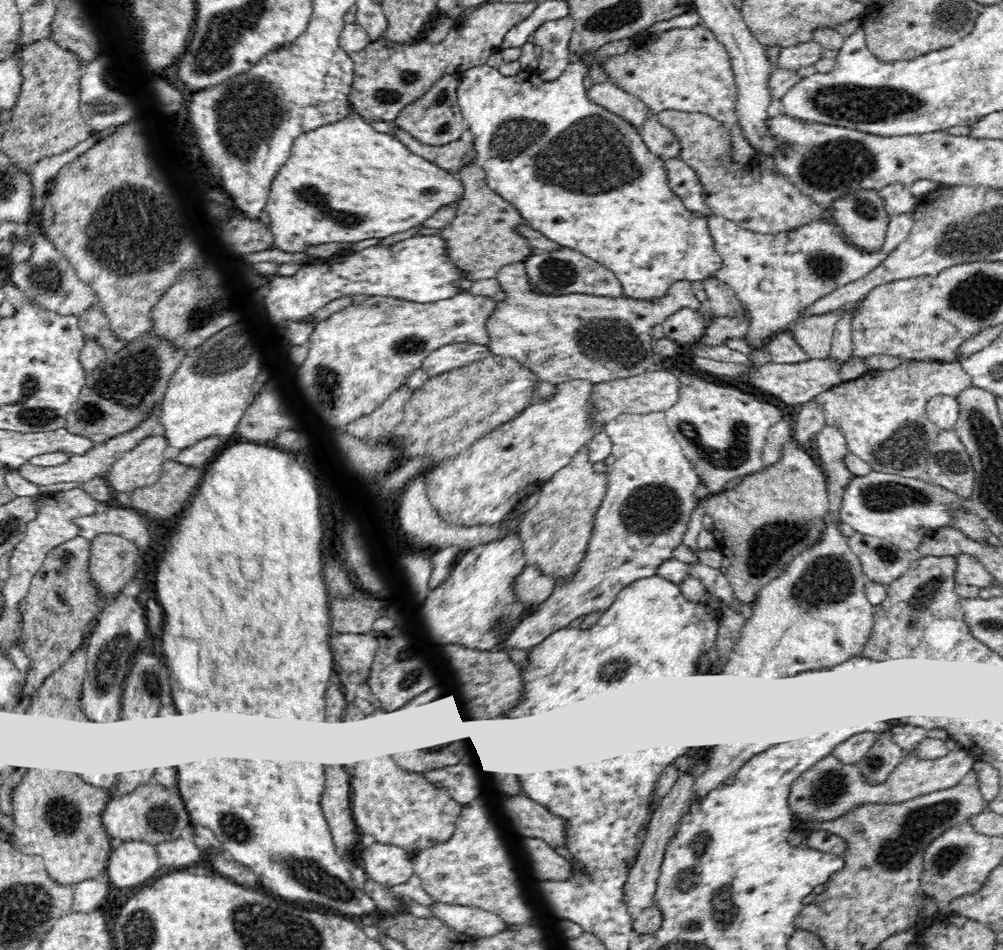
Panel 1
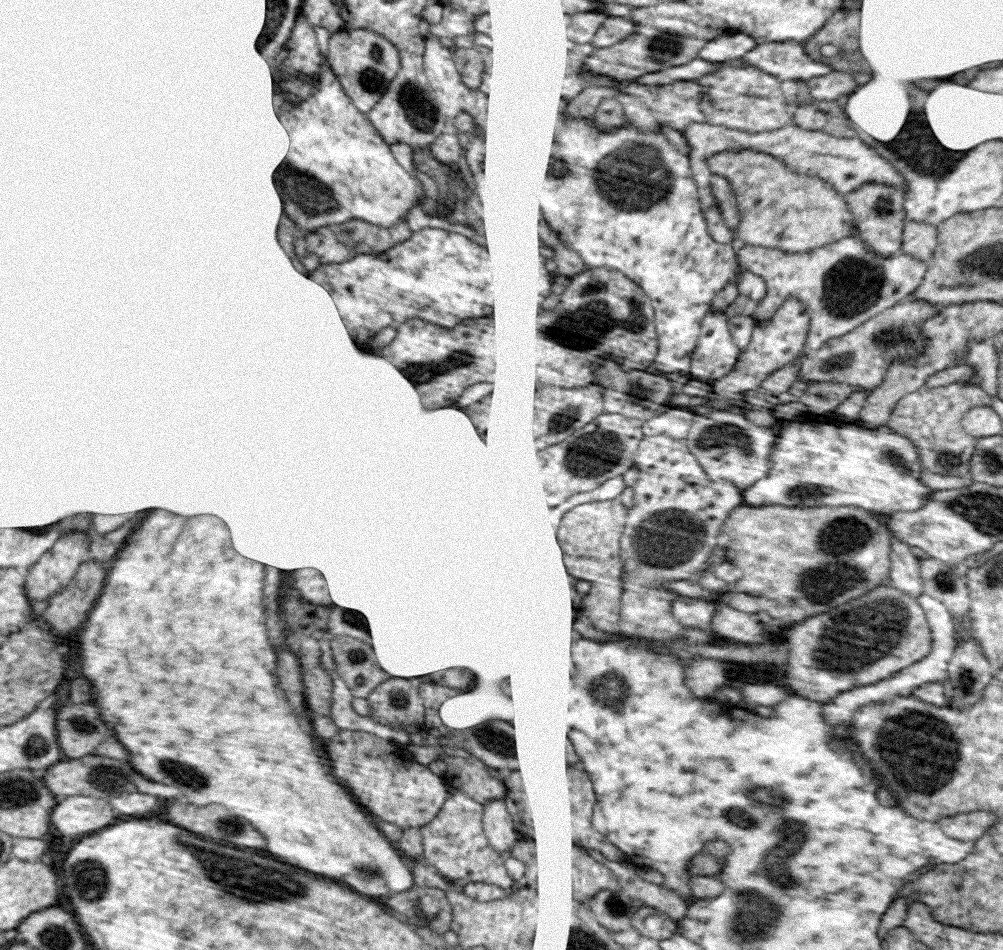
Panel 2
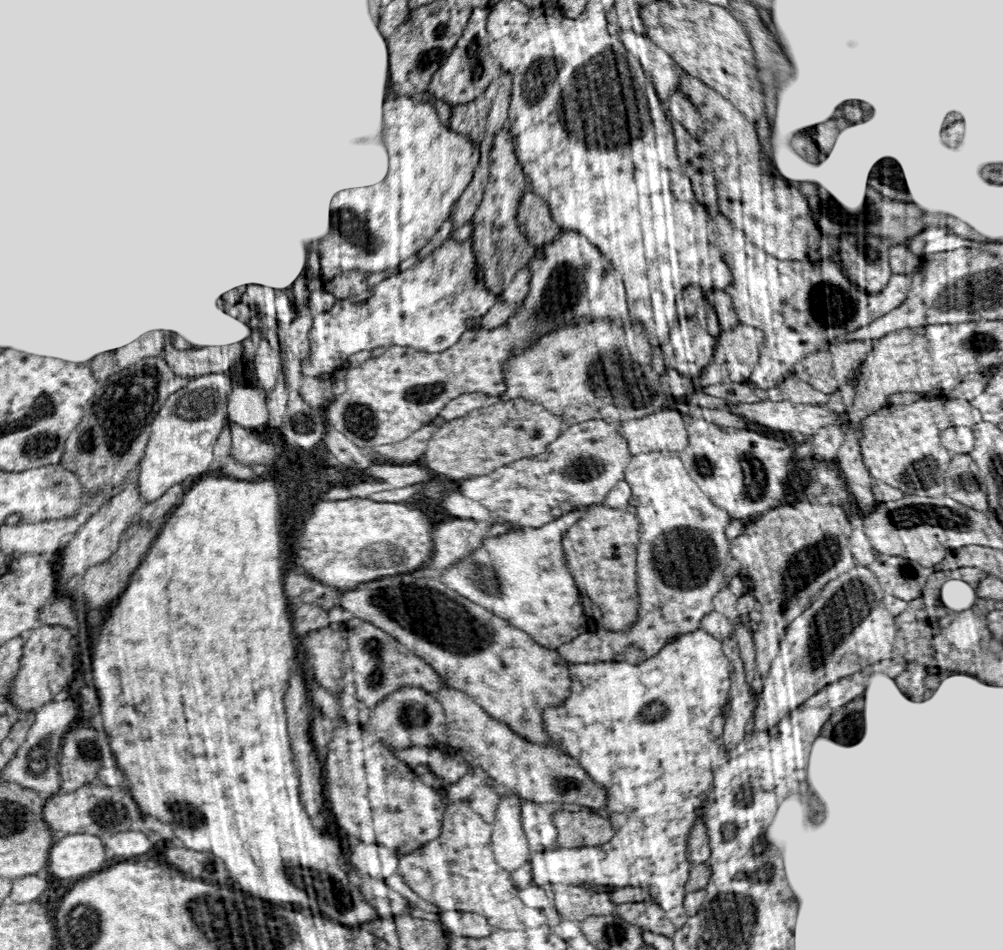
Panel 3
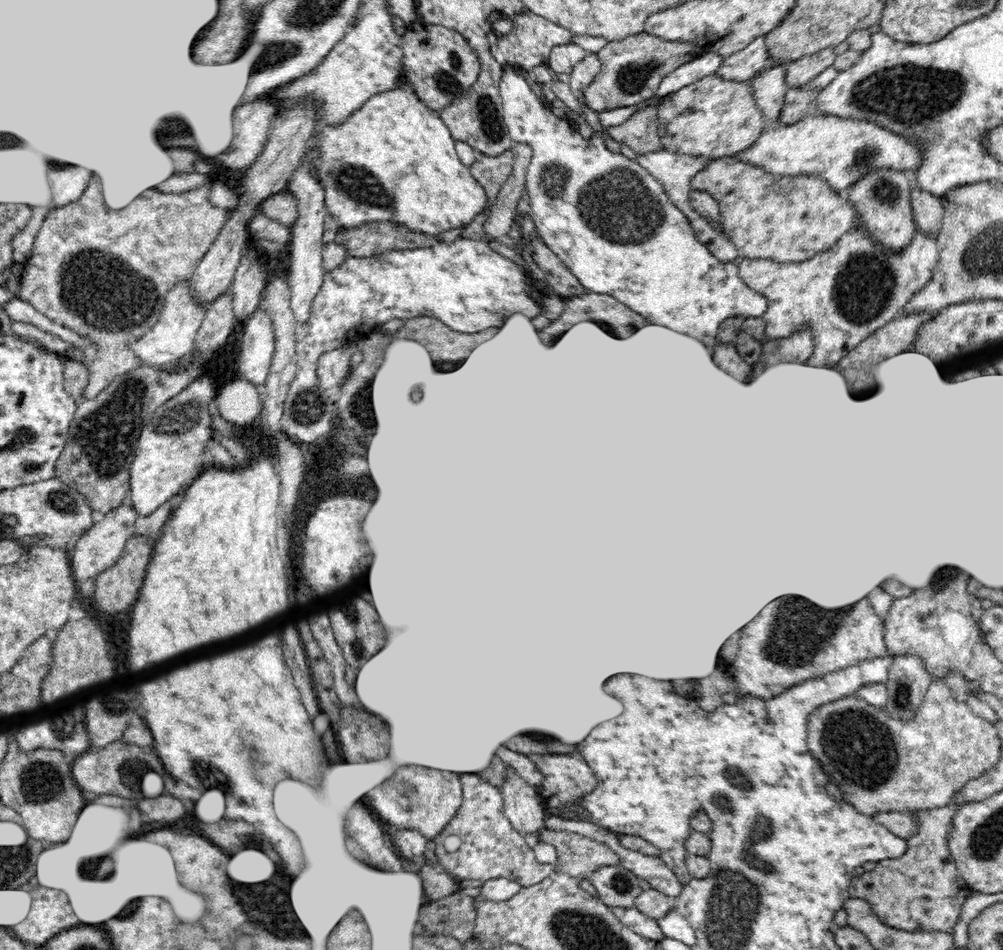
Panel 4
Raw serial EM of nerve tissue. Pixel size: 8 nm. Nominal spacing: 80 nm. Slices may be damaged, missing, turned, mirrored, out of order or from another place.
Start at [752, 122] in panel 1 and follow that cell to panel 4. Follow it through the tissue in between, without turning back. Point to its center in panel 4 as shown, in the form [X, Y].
[771, 91]

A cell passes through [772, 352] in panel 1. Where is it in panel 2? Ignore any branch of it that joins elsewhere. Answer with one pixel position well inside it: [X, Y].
[821, 398]

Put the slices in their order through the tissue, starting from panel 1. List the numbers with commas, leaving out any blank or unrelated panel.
1, 3, 4, 2

